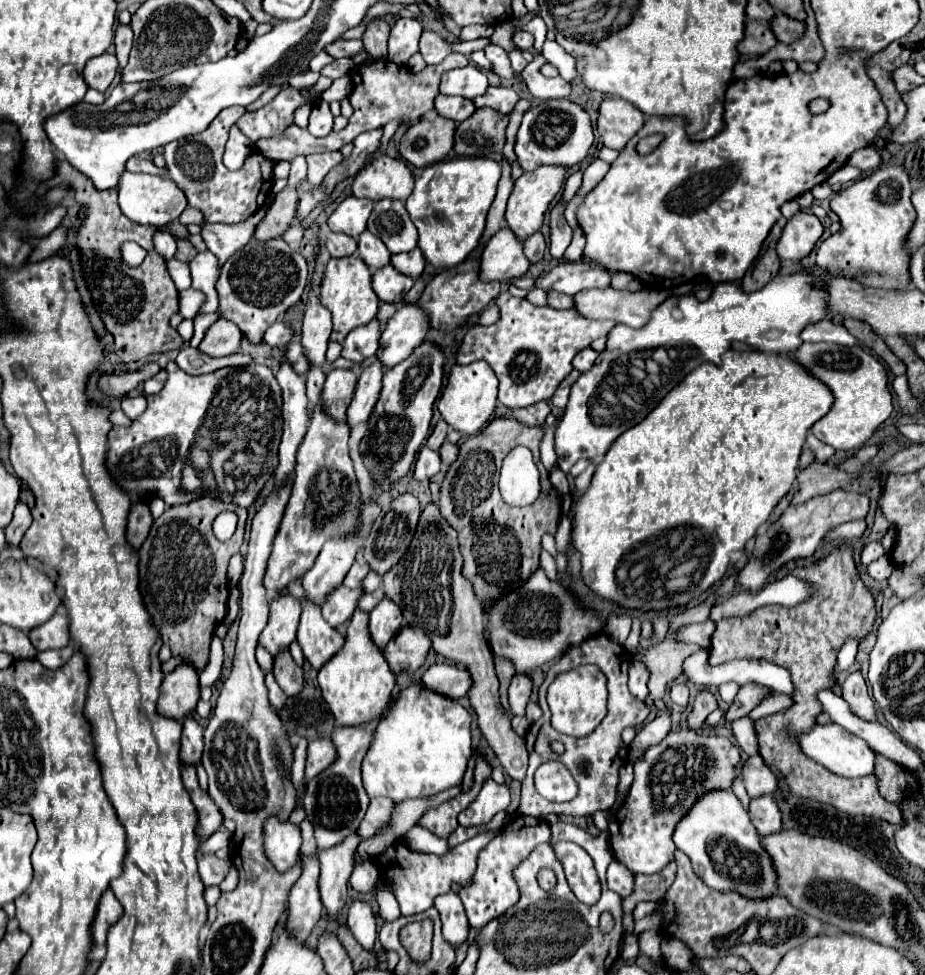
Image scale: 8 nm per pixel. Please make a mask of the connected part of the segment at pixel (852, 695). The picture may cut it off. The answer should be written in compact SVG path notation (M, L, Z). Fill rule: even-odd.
M852 672L844 684L842 684L842 698L850 704L850 710L868 722L876 720L876 706L872 696L868 694L868 686L866 680L862 678L860 672Z

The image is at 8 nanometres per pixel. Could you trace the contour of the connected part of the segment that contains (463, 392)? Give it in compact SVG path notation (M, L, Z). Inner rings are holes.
M474 362L460 366L456 364L450 370L448 384L442 390L442 396L438 400L438 410L442 418L460 434L474 436L482 430L482 426L488 422L488 418L494 414L496 408L496 394L498 394L498 382L496 376L492 374L492 368L484 362Z

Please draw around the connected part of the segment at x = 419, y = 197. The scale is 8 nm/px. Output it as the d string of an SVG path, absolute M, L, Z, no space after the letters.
M486 156L457 157L448 162L430 164L422 170L414 192L406 198L406 210L418 228L418 248L426 262L434 268L446 270L470 256L484 232L486 214L494 202L498 180L500 164Z

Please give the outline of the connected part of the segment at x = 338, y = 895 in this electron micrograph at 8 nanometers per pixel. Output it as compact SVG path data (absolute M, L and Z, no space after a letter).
M352 832L346 836L340 844L320 850L320 896L324 910L330 914L330 918L336 918L336 914L346 904L346 888L350 874L354 870L354 852L360 844L360 836Z

